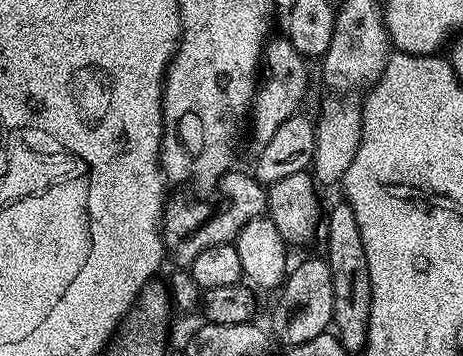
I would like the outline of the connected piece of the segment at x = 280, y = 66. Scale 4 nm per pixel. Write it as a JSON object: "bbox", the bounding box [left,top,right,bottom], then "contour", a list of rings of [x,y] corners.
{"bbox":[251,36,309,145],"contour":[[[285,36],[272,37],[264,46],[261,59],[261,75],[259,85],[252,102],[251,121],[253,120],[253,134],[258,145],[269,142],[273,133],[298,110],[309,86],[306,59],[292,46]]]}

